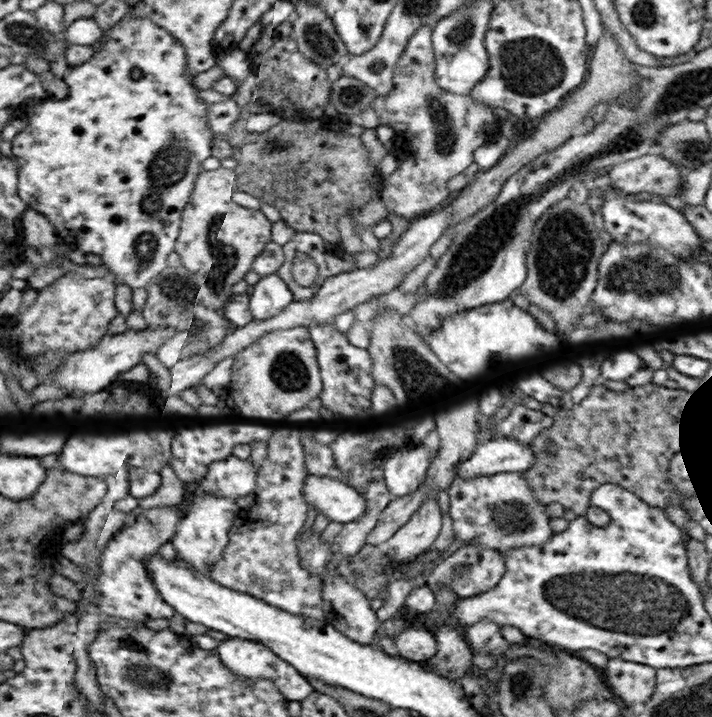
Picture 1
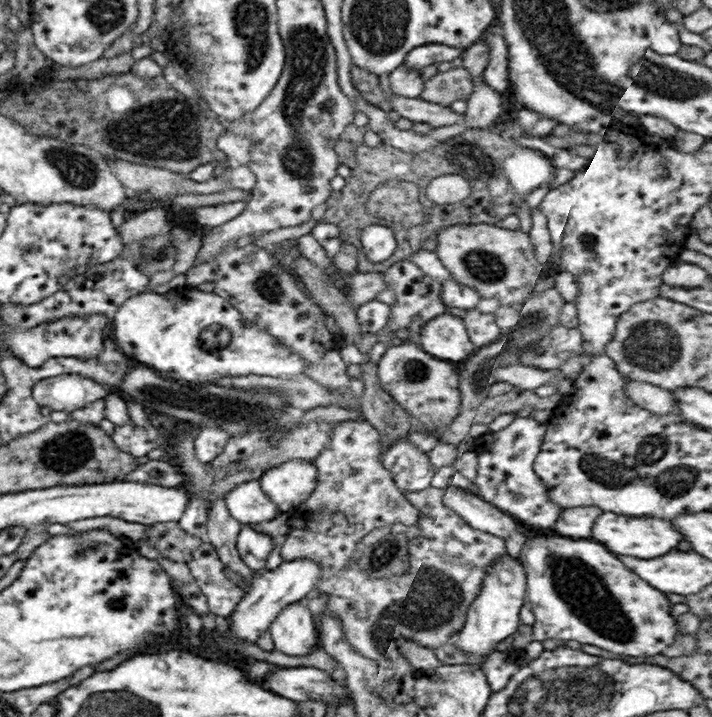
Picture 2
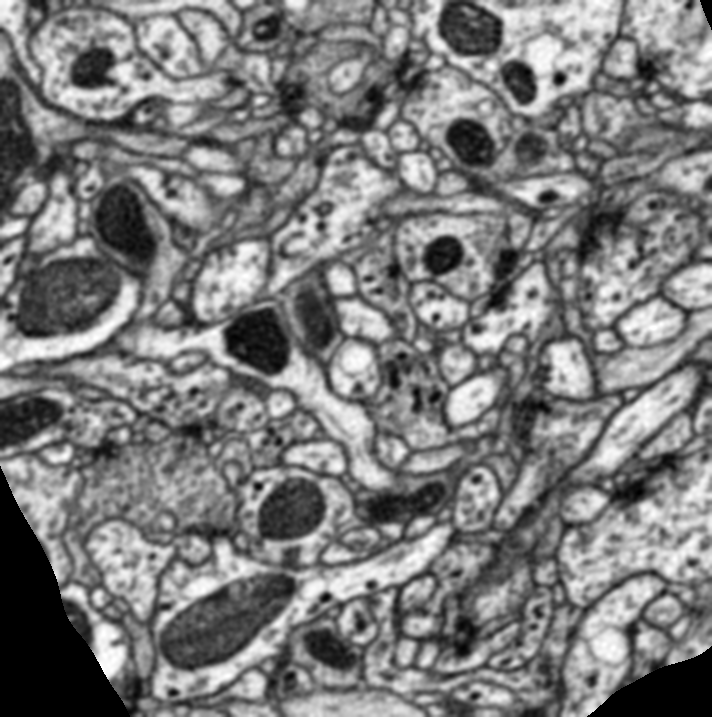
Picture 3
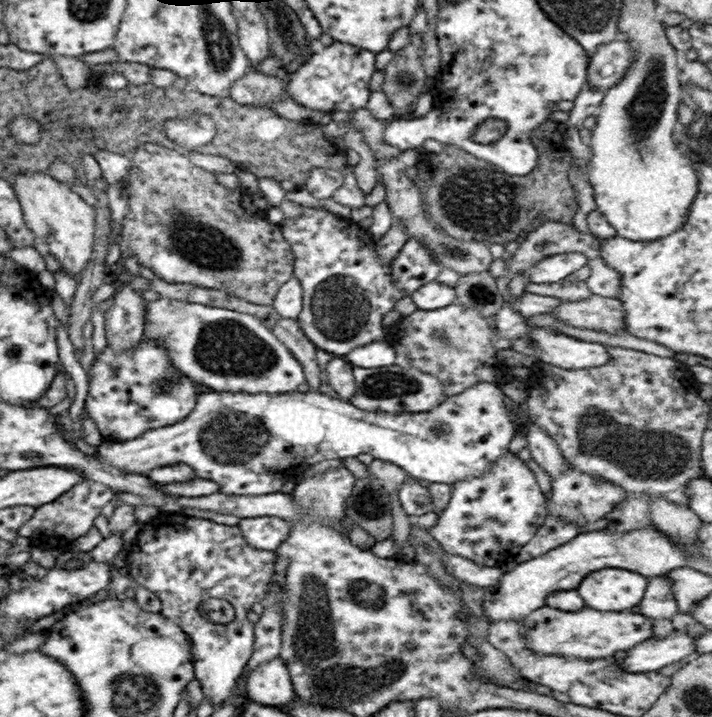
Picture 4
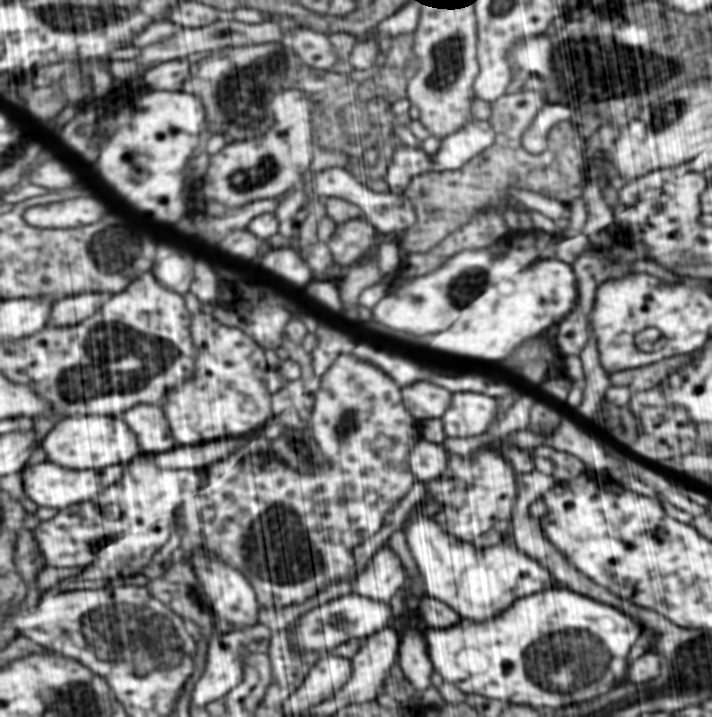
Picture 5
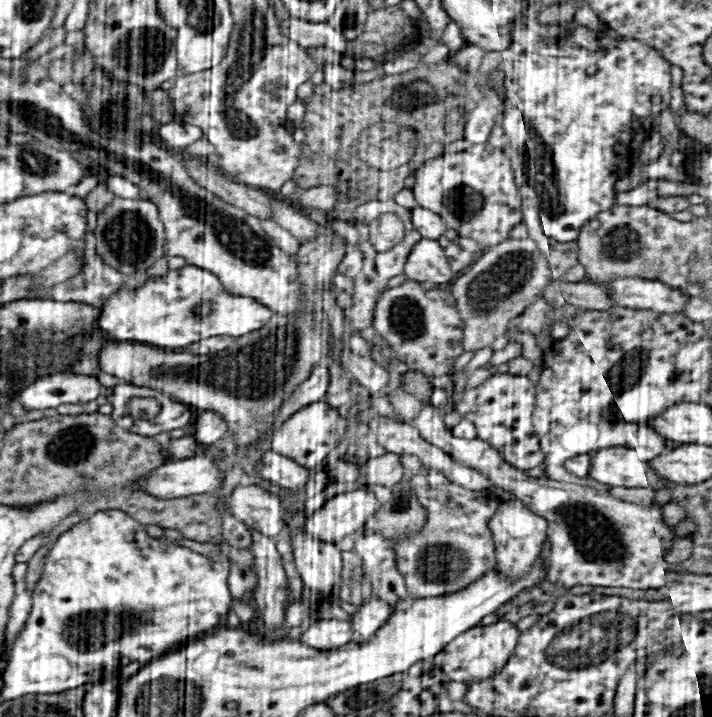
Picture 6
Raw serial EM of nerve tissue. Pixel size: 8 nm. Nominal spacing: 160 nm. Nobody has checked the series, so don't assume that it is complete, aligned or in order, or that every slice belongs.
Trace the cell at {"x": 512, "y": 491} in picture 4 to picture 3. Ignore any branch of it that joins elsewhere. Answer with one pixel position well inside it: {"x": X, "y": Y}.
{"x": 524, "y": 306}

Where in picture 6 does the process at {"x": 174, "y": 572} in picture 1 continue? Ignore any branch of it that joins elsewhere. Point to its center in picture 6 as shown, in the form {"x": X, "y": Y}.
{"x": 167, "y": 702}

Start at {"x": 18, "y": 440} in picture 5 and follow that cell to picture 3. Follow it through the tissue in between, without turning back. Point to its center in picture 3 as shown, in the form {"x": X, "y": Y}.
{"x": 696, "y": 285}

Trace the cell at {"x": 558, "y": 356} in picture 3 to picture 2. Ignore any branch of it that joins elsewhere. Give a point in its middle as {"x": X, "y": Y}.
{"x": 495, "y": 614}

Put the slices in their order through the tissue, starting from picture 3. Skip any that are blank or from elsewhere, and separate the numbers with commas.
3, 1, 6, 2, 5, 4

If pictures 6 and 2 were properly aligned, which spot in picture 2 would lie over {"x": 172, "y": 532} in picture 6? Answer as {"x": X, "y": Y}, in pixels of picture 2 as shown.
{"x": 147, "y": 554}

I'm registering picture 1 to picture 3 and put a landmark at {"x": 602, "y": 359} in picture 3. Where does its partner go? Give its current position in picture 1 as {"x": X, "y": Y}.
{"x": 170, "y": 501}

